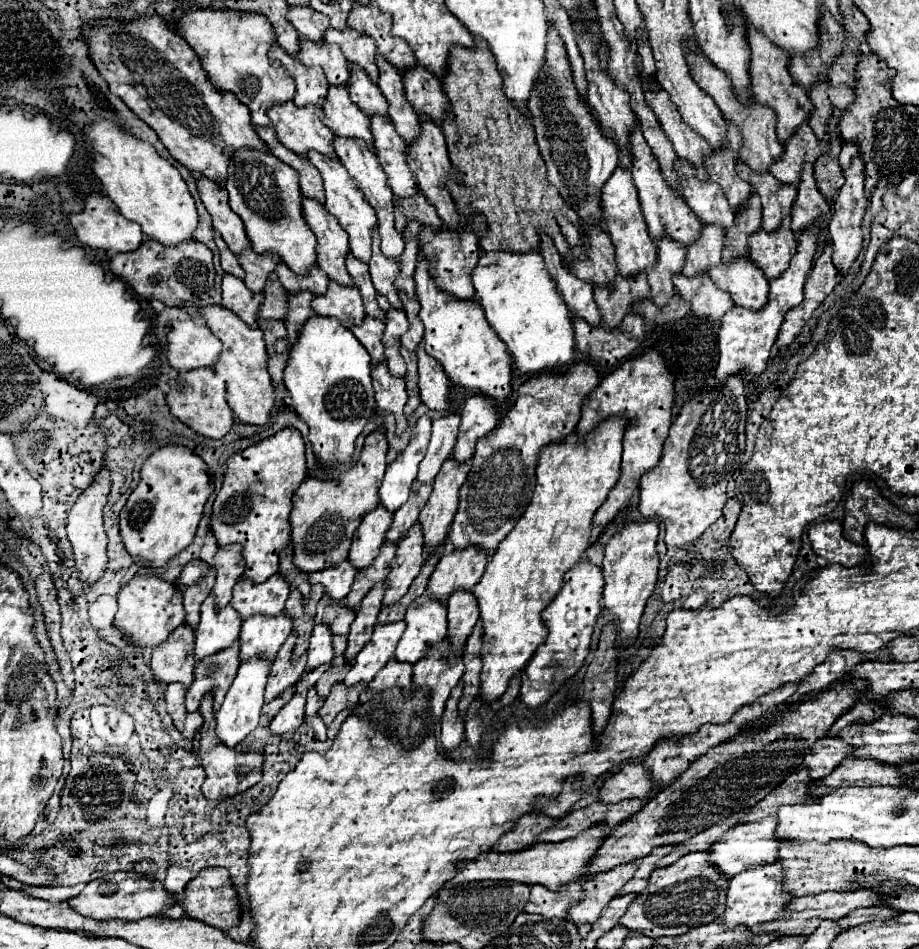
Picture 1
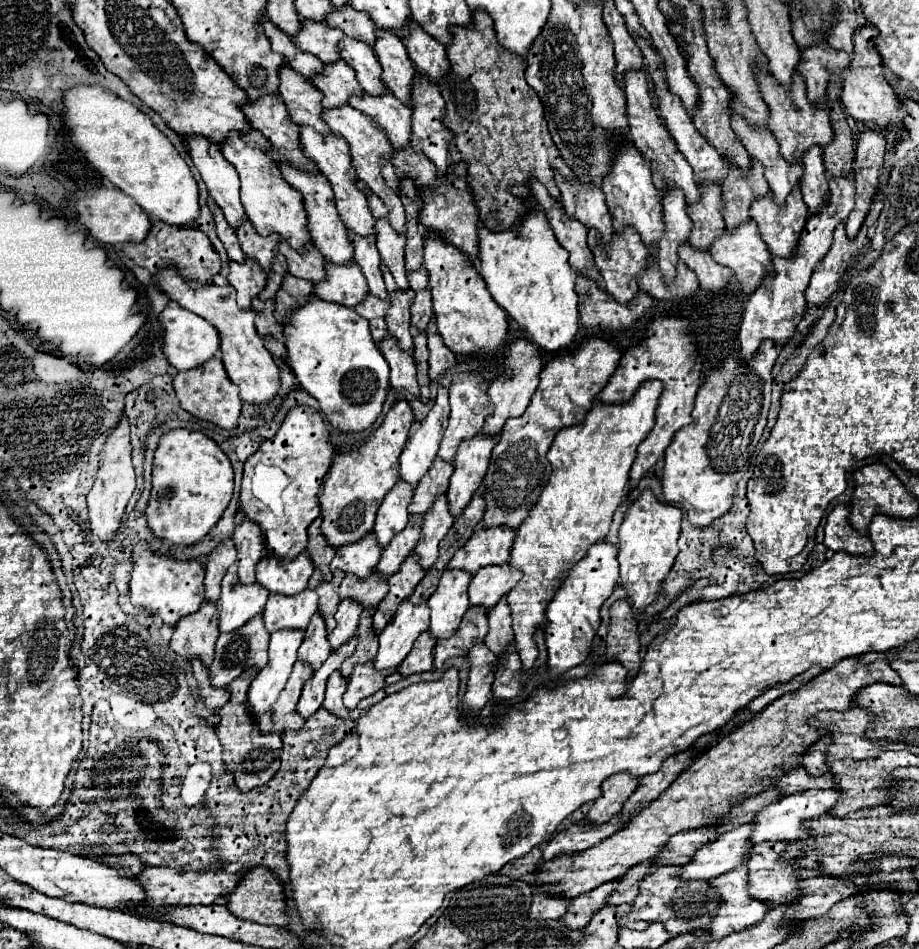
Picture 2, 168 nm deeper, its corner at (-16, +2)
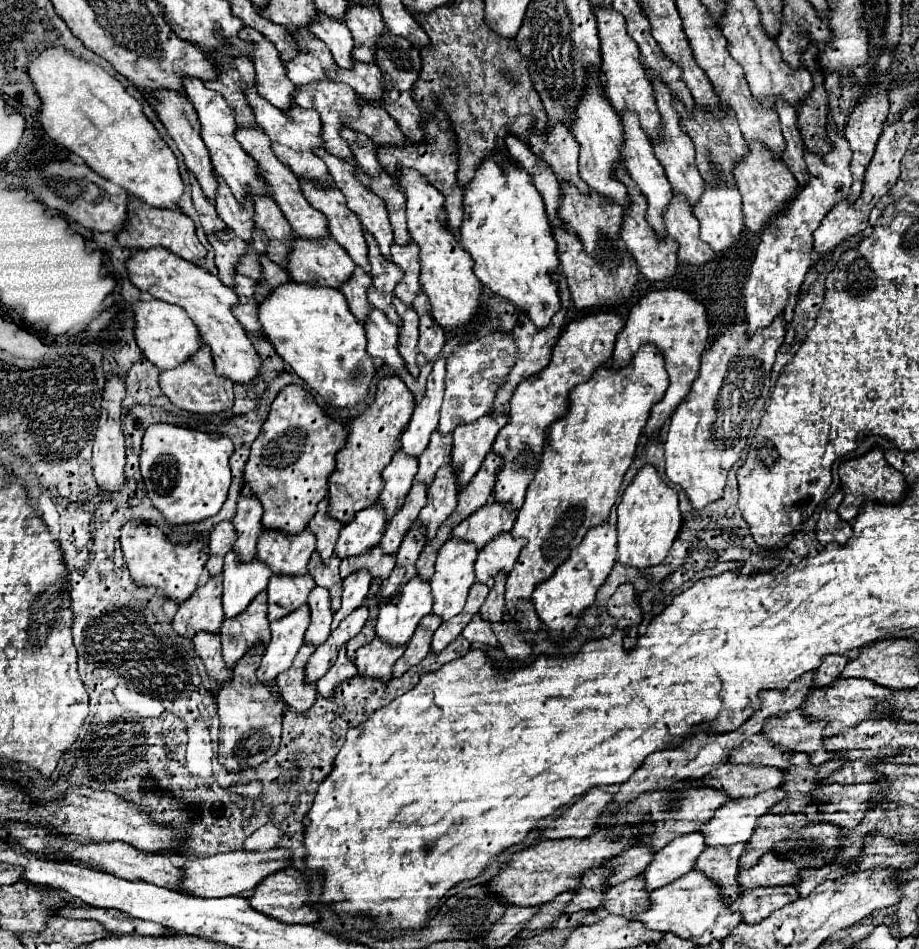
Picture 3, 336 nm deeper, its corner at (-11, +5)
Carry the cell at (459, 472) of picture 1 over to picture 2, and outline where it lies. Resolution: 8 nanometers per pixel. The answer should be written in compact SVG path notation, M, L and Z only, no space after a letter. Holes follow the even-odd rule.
M478 432L476 436L460 442L458 452L454 456L454 474L450 478L450 488L446 492L450 502L450 512L454 516L462 514L472 494L482 484L490 464L490 452L496 446L498 438L500 436Z

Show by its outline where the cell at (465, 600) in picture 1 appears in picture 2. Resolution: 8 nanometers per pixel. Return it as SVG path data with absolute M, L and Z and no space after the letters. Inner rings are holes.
M508 562L504 566L484 566L470 582L470 604L490 610L502 596L508 594L508 590L518 584L520 578L520 570L512 568Z

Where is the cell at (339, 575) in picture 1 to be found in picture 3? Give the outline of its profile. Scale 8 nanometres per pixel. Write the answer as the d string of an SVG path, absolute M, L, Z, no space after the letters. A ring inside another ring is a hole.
M377 503L377 505L371 505L363 511L359 511L355 515L355 519L341 529L339 541L337 541L333 553L339 559L367 553L379 545L383 531L385 531L383 509Z

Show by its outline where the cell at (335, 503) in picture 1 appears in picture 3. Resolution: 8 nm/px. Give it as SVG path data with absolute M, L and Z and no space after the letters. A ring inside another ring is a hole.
M391 375L377 383L375 401L369 405L365 413L361 413L351 423L351 431L345 447L337 453L337 467L329 475L329 515L343 525L347 525L361 509L377 503L379 493L383 491L381 471L391 463L393 455L401 447L401 435L413 413L413 395L405 387L405 383Z

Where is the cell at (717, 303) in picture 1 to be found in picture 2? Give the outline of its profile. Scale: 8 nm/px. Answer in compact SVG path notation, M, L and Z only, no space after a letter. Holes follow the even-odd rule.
M684 242L678 250L678 256L686 262L686 266L690 270L696 272L700 288L704 288L704 290L722 290L728 284L732 270L728 270L726 266L716 264L708 252L696 250L688 242Z

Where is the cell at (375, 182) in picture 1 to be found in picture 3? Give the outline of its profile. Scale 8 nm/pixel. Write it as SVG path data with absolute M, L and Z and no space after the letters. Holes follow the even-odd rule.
M323 81L321 85L317 83L317 85L313 85L313 87L301 87L301 89L297 89L297 91L295 91L295 105L303 107L303 109L315 109L315 111L319 111L321 123L323 123L323 145L325 145L325 149L327 149L331 155L335 155L335 157L343 159L345 163L349 163L349 165L355 169L355 177L369 189L369 187L371 187L371 181L373 181L371 175L369 175L367 171L363 171L363 169L355 163L353 151L347 147L347 141L341 137L341 129L345 127L345 117L355 119L355 117L359 117L359 113L361 113L361 107L359 107L359 103L357 103L355 91L351 91L351 87L347 87L347 85L343 85L343 83L337 83L337 81Z

